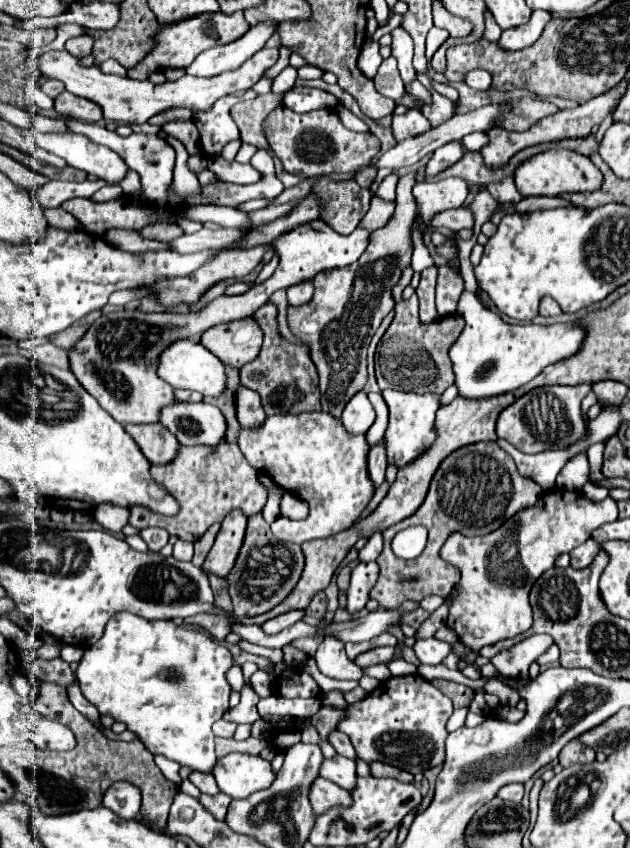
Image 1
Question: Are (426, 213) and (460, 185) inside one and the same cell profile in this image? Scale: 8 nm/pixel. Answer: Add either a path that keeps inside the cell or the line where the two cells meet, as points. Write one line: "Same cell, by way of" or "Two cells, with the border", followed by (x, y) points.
Same cell, by way of (446, 200)

